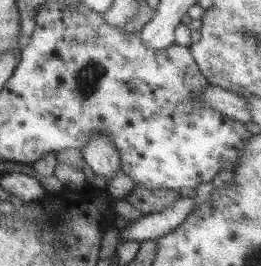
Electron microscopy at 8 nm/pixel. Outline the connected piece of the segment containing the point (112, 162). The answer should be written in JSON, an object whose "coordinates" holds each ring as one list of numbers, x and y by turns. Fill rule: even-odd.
{"coordinates":[[101,130,91,136,90,142,83,148,83,157,96,176,105,178,110,183,120,170,120,153,114,143]]}

